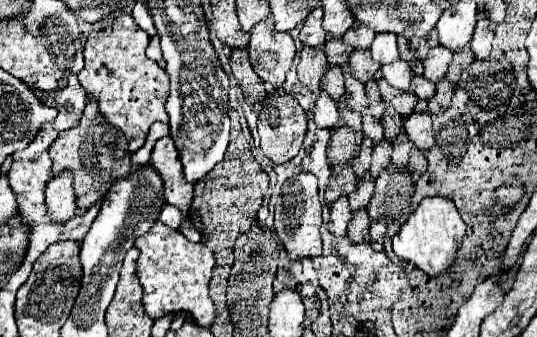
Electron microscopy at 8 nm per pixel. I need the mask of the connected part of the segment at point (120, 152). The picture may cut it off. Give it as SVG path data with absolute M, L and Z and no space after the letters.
M93 99L87 101L77 127L67 129L57 137L57 141L49 149L49 155L53 159L53 175L59 175L65 169L73 171L77 207L81 209L87 209L95 201L103 199L115 179L121 179L131 171L131 153L127 151L125 135L103 119L99 105Z

